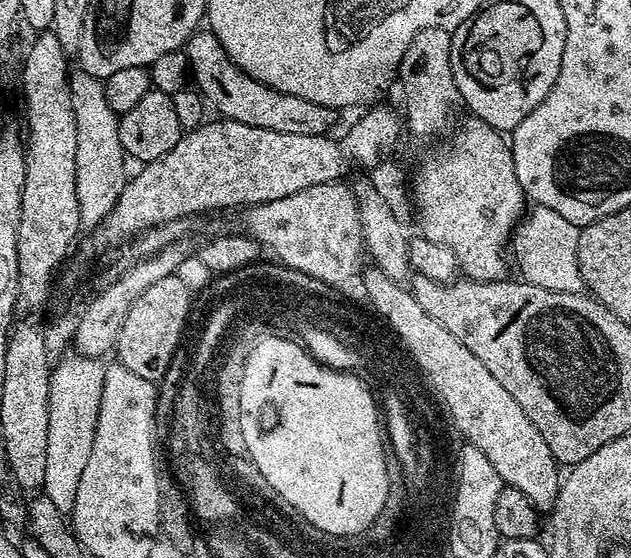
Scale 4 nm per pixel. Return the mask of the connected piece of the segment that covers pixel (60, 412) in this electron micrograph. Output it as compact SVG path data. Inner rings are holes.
M74 356L55 363L50 388L50 436L46 448L46 480L43 493L54 500L54 508L71 511L74 496L78 496L78 480L82 480L82 468L90 460L90 448L94 444L94 432L98 420L98 408L102 400L104 366L97 359Z

